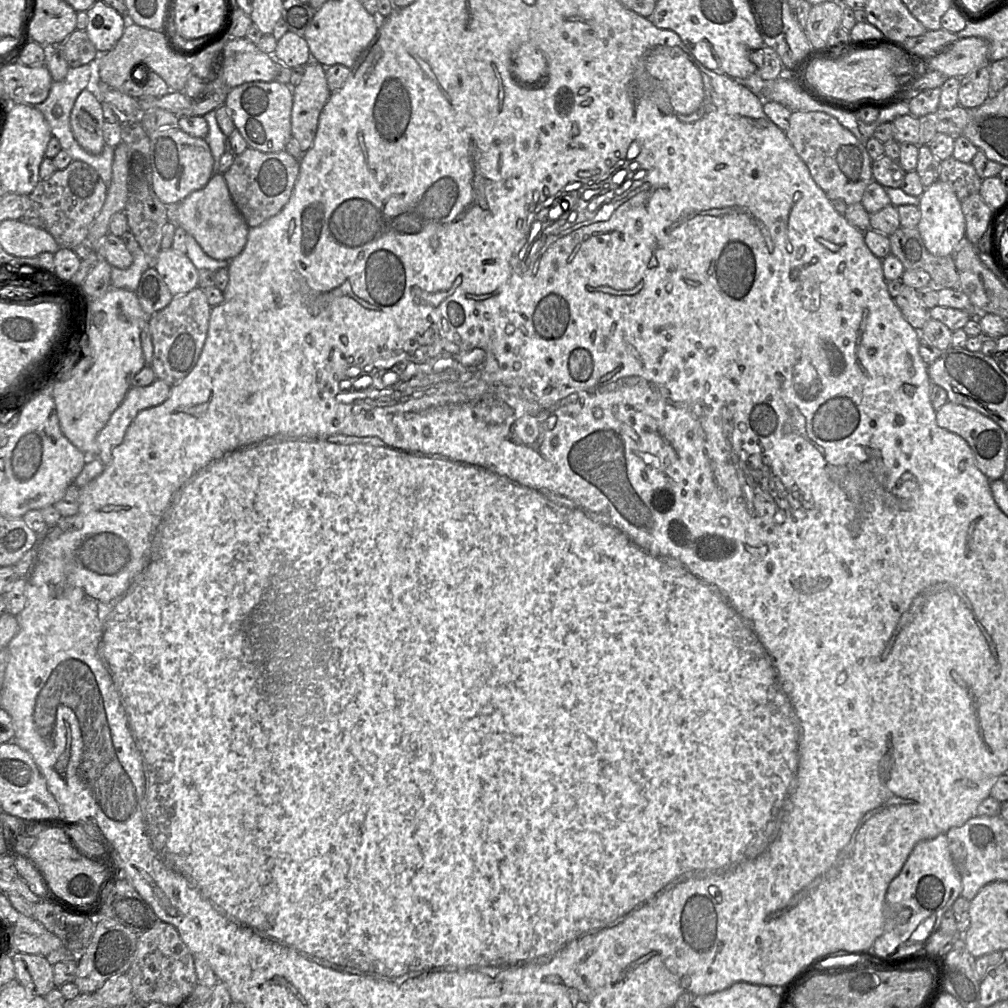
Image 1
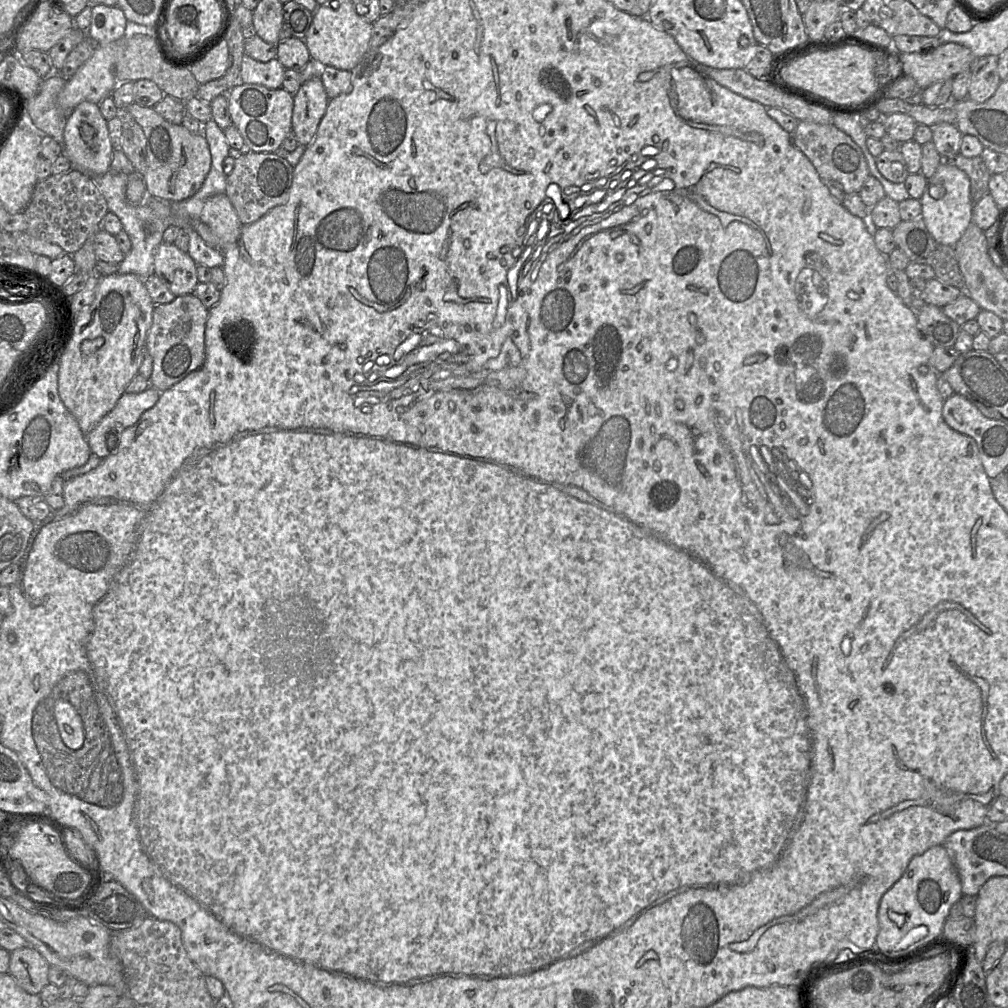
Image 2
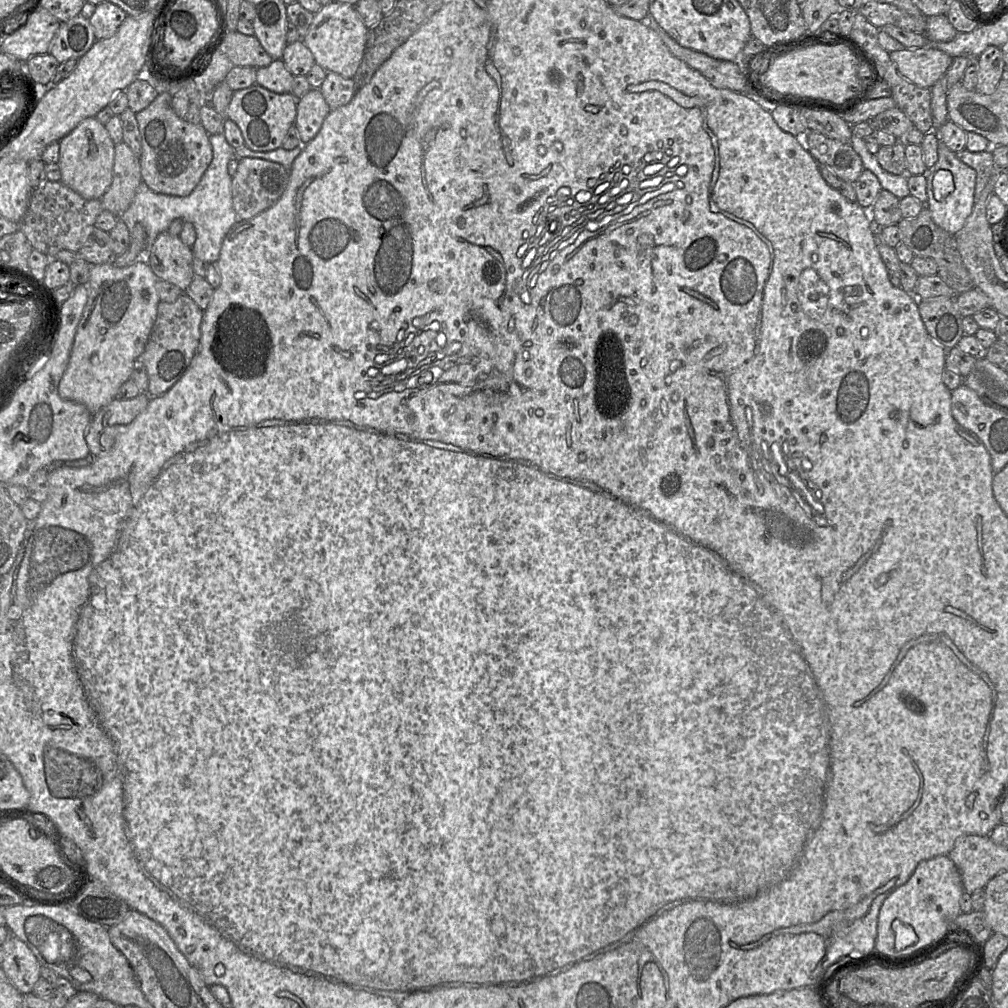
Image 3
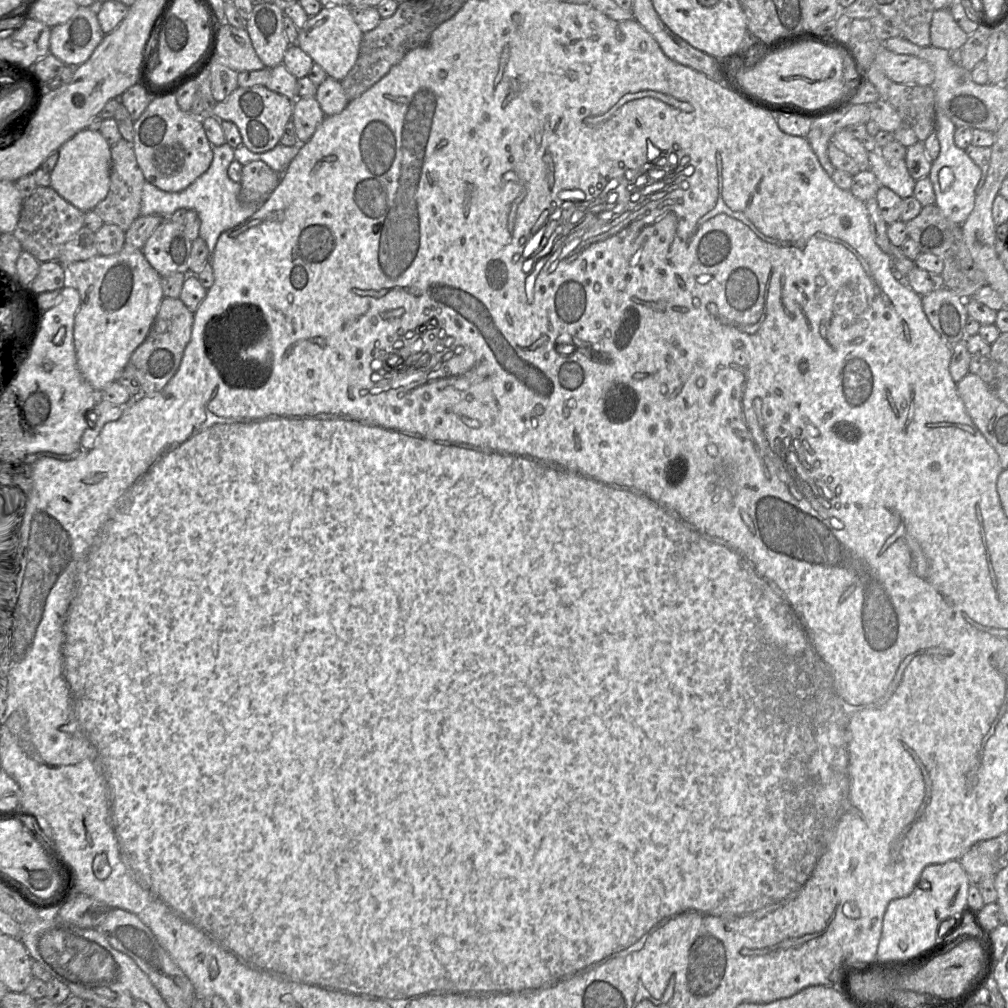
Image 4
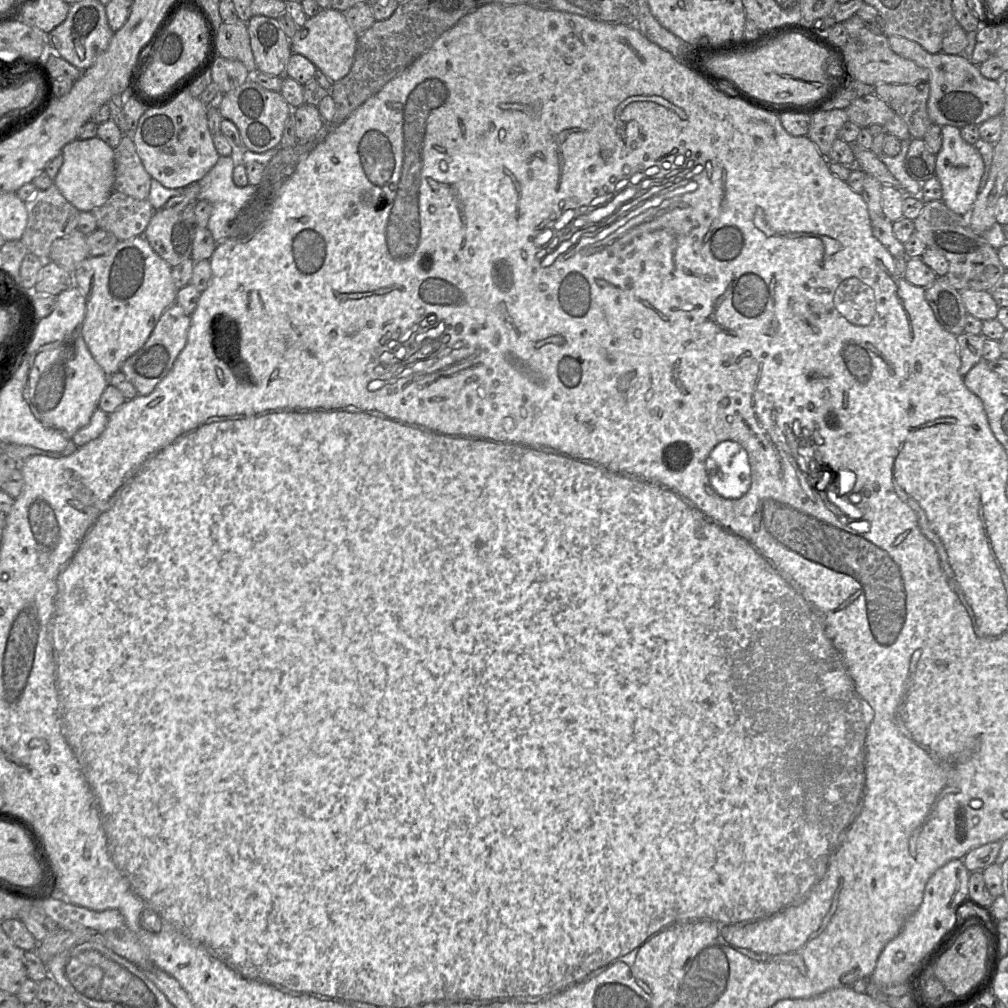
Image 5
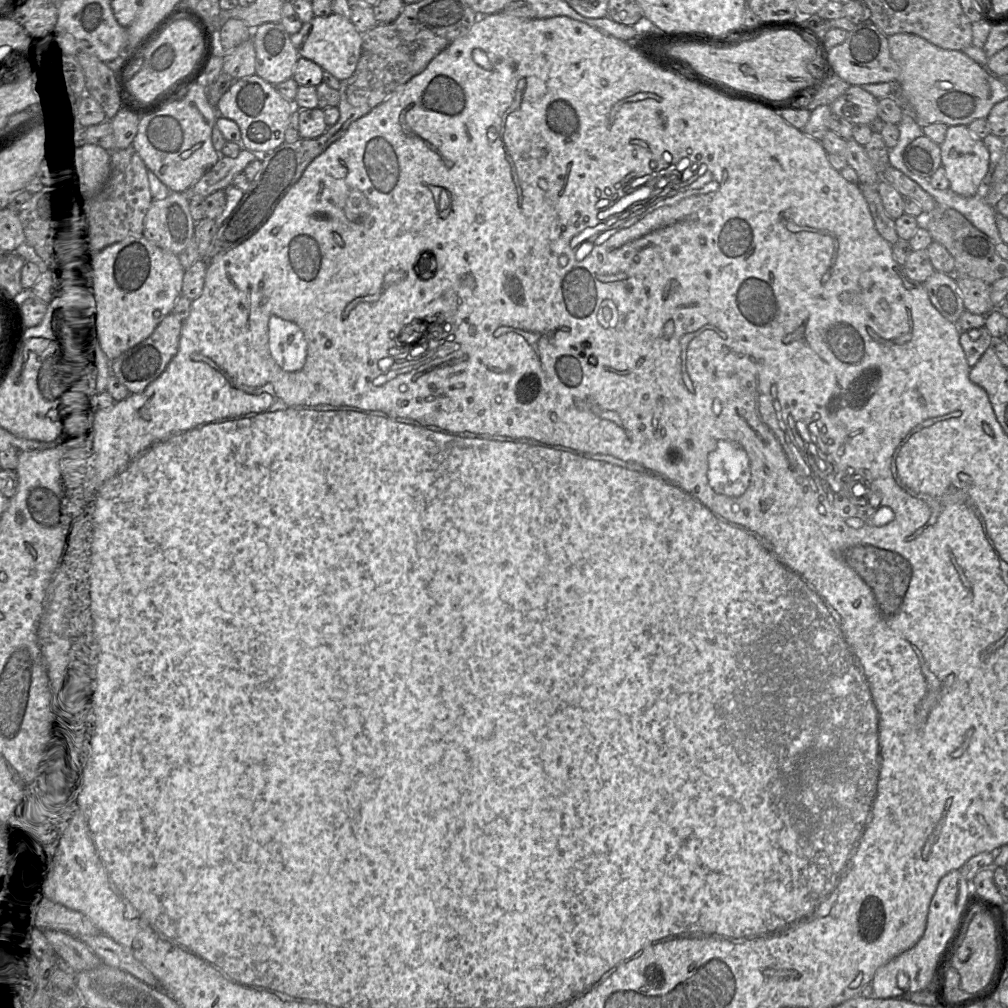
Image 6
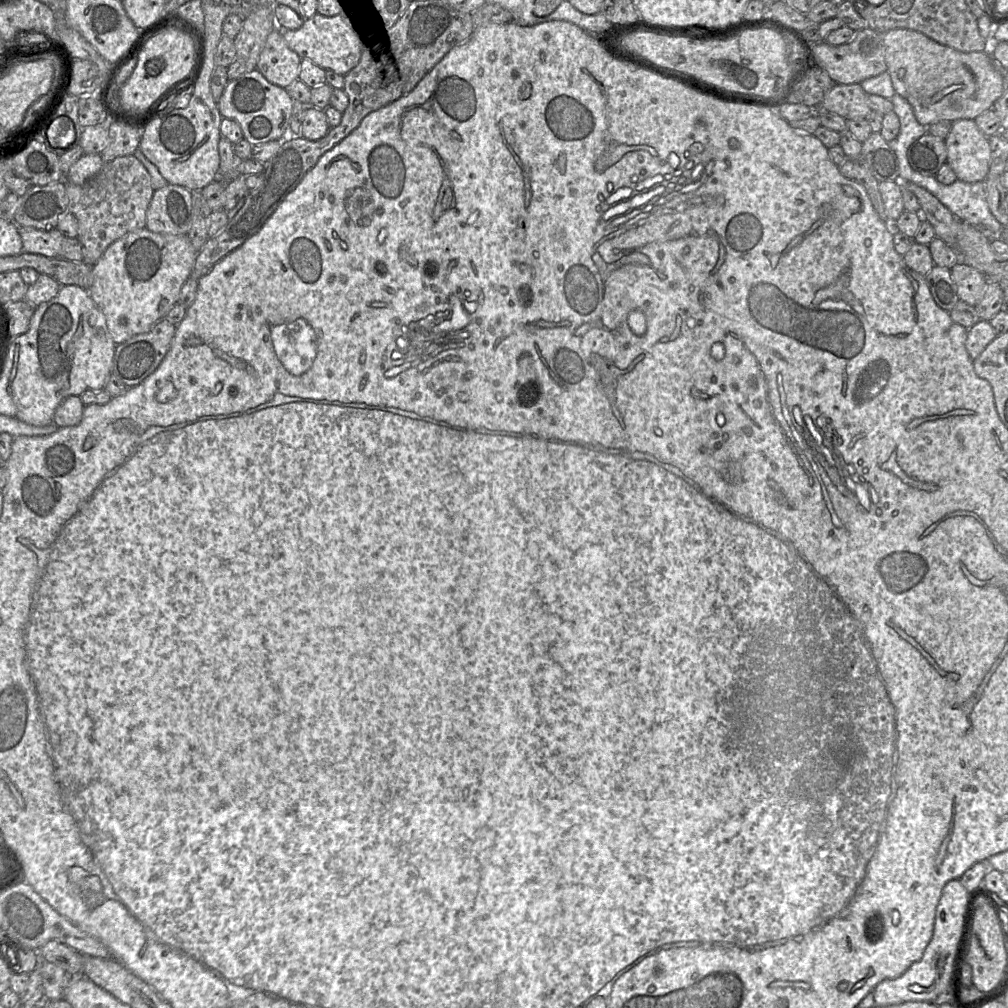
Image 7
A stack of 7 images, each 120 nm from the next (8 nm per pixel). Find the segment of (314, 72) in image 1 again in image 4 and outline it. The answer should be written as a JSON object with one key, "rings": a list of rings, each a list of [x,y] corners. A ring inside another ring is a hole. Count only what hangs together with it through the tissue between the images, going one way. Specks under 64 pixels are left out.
{"rings":[[[315,97],[297,98],[293,105],[292,122],[298,142],[307,142],[324,118],[325,114]]]}

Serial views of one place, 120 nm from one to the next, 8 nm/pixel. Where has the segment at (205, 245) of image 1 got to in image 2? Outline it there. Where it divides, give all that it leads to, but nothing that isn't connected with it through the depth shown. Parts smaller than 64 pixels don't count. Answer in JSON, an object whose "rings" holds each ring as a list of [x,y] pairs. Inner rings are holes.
{"rings":[[[226,193],[214,195],[205,201],[200,220],[219,239],[218,250],[222,252],[237,241],[243,226]]]}

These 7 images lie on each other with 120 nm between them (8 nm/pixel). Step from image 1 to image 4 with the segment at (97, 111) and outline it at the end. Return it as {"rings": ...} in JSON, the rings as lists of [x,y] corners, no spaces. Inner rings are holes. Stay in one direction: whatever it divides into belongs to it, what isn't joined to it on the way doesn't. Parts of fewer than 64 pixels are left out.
{"rings":[[[84,129],[66,141],[58,152],[57,164],[51,172],[51,187],[77,209],[92,211],[110,189],[111,146],[100,131]]]}

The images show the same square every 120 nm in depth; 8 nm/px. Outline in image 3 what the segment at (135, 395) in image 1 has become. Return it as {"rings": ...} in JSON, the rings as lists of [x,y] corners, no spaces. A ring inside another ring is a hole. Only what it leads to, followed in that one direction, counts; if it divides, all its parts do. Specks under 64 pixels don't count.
{"rings":[[[141,393],[132,399],[113,399],[96,413],[92,413],[91,422],[85,434],[91,455],[103,457],[108,454],[101,453],[101,434],[105,427],[131,423],[148,406],[150,398],[147,393]]]}

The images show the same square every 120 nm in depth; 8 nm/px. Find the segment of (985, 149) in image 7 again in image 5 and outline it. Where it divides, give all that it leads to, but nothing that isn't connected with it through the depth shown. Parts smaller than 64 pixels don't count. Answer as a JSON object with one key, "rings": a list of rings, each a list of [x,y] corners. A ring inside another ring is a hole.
{"rings":[[[944,125],[941,127],[942,147],[936,154],[935,176],[942,188],[942,201],[953,212],[968,216],[980,191],[984,173],[984,161],[977,148],[967,143],[960,134],[960,128]]]}

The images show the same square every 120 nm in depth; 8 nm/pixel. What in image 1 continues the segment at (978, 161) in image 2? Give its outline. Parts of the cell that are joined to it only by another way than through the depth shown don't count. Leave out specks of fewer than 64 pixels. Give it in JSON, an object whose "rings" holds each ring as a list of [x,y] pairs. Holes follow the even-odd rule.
{"rings":[[[953,156],[940,162],[939,180],[948,183],[960,201],[979,193],[982,183],[971,163],[958,161]]]}

